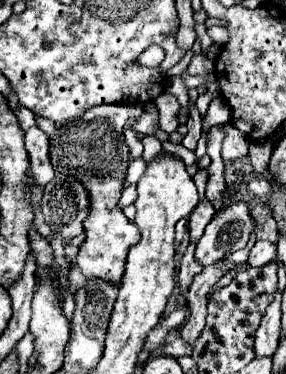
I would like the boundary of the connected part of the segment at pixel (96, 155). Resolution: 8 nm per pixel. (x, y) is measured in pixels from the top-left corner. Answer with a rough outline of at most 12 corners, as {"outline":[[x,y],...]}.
{"outline":[[127,104],[57,128],[55,172],[91,194],[75,262],[121,282],[139,228],[117,208],[129,166]]}

